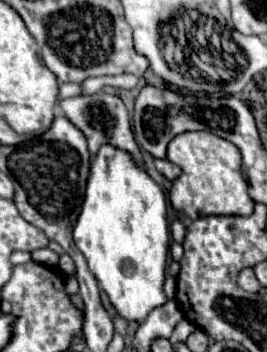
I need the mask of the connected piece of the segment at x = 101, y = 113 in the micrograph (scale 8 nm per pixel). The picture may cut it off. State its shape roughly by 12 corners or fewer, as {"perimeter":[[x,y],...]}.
{"perimeter":[[115,95],[59,103],[91,155],[111,143],[143,163],[129,113]]}

